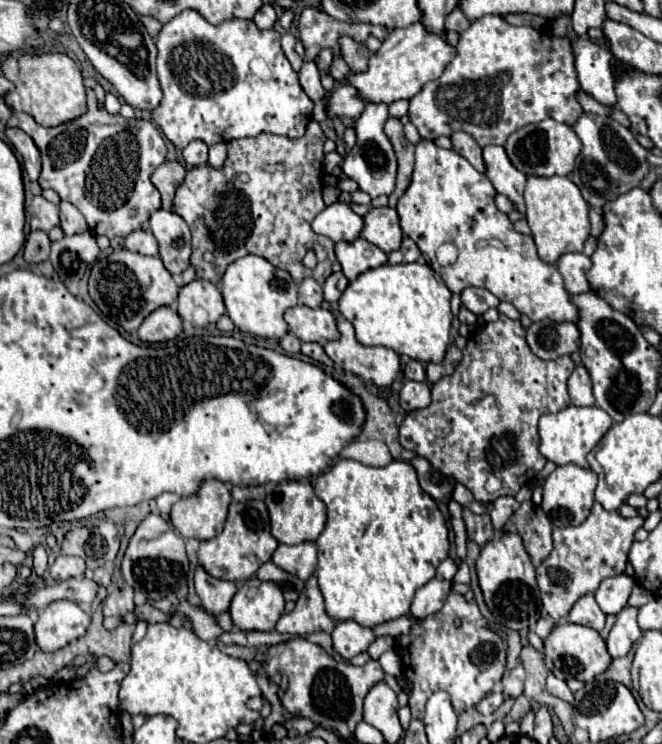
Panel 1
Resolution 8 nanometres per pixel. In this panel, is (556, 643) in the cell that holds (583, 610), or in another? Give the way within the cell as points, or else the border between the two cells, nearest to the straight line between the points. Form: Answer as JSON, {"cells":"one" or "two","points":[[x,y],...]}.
{"cells":"two","points":[[563,621],[564,623],[582,624],[583,626],[589,626],[589,628],[593,628],[593,630],[600,631]]}

